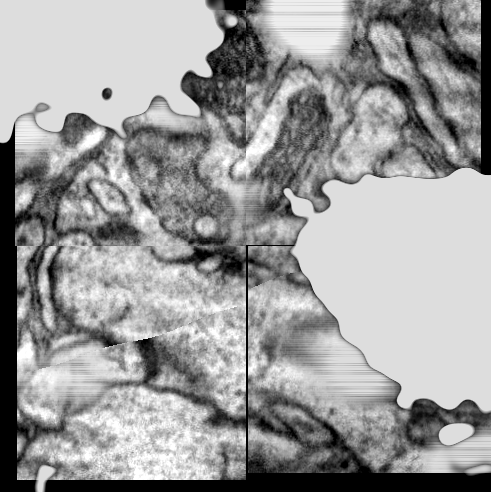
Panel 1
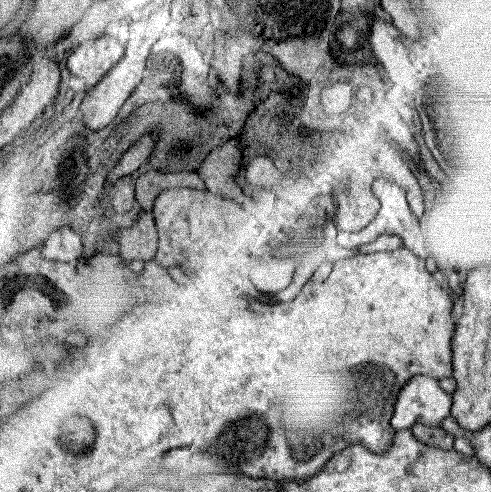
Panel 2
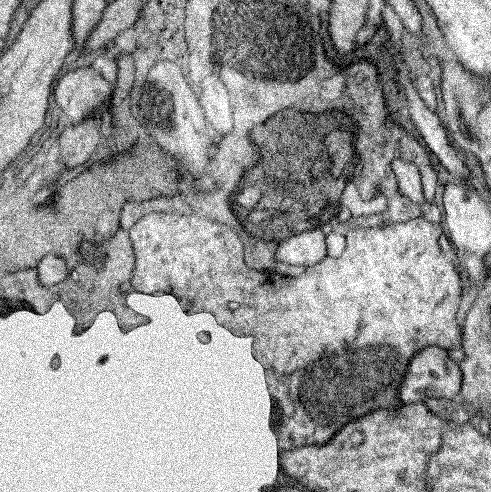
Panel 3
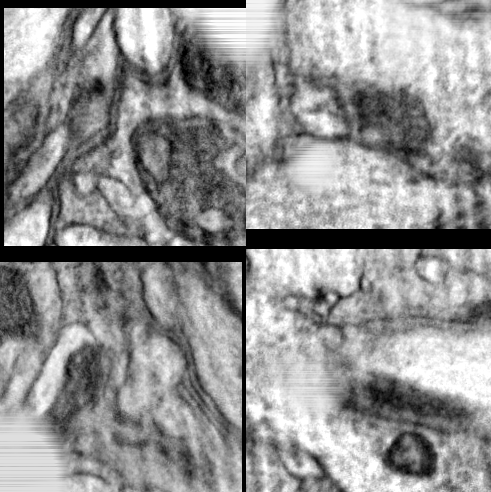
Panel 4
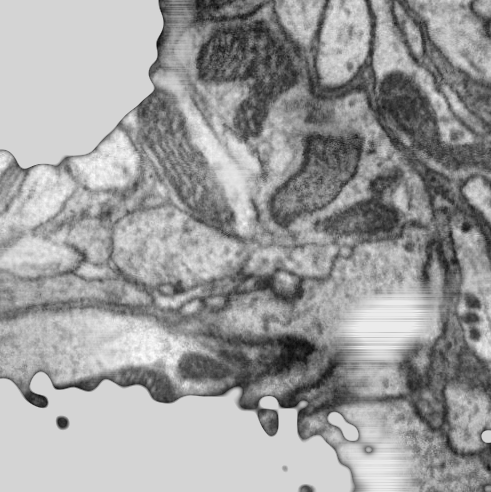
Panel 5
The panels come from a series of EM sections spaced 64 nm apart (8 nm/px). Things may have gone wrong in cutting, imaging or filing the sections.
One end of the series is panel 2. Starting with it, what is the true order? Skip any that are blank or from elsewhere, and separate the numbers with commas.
2, 3, 4, 1, 5

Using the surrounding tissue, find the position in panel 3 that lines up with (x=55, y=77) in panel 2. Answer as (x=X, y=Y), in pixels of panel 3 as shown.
(x=40, y=104)

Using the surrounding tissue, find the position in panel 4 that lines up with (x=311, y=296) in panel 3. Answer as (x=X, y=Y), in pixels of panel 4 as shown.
(x=424, y=33)

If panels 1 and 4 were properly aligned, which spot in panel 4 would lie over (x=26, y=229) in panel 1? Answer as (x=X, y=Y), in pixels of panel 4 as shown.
(x=31, y=223)

